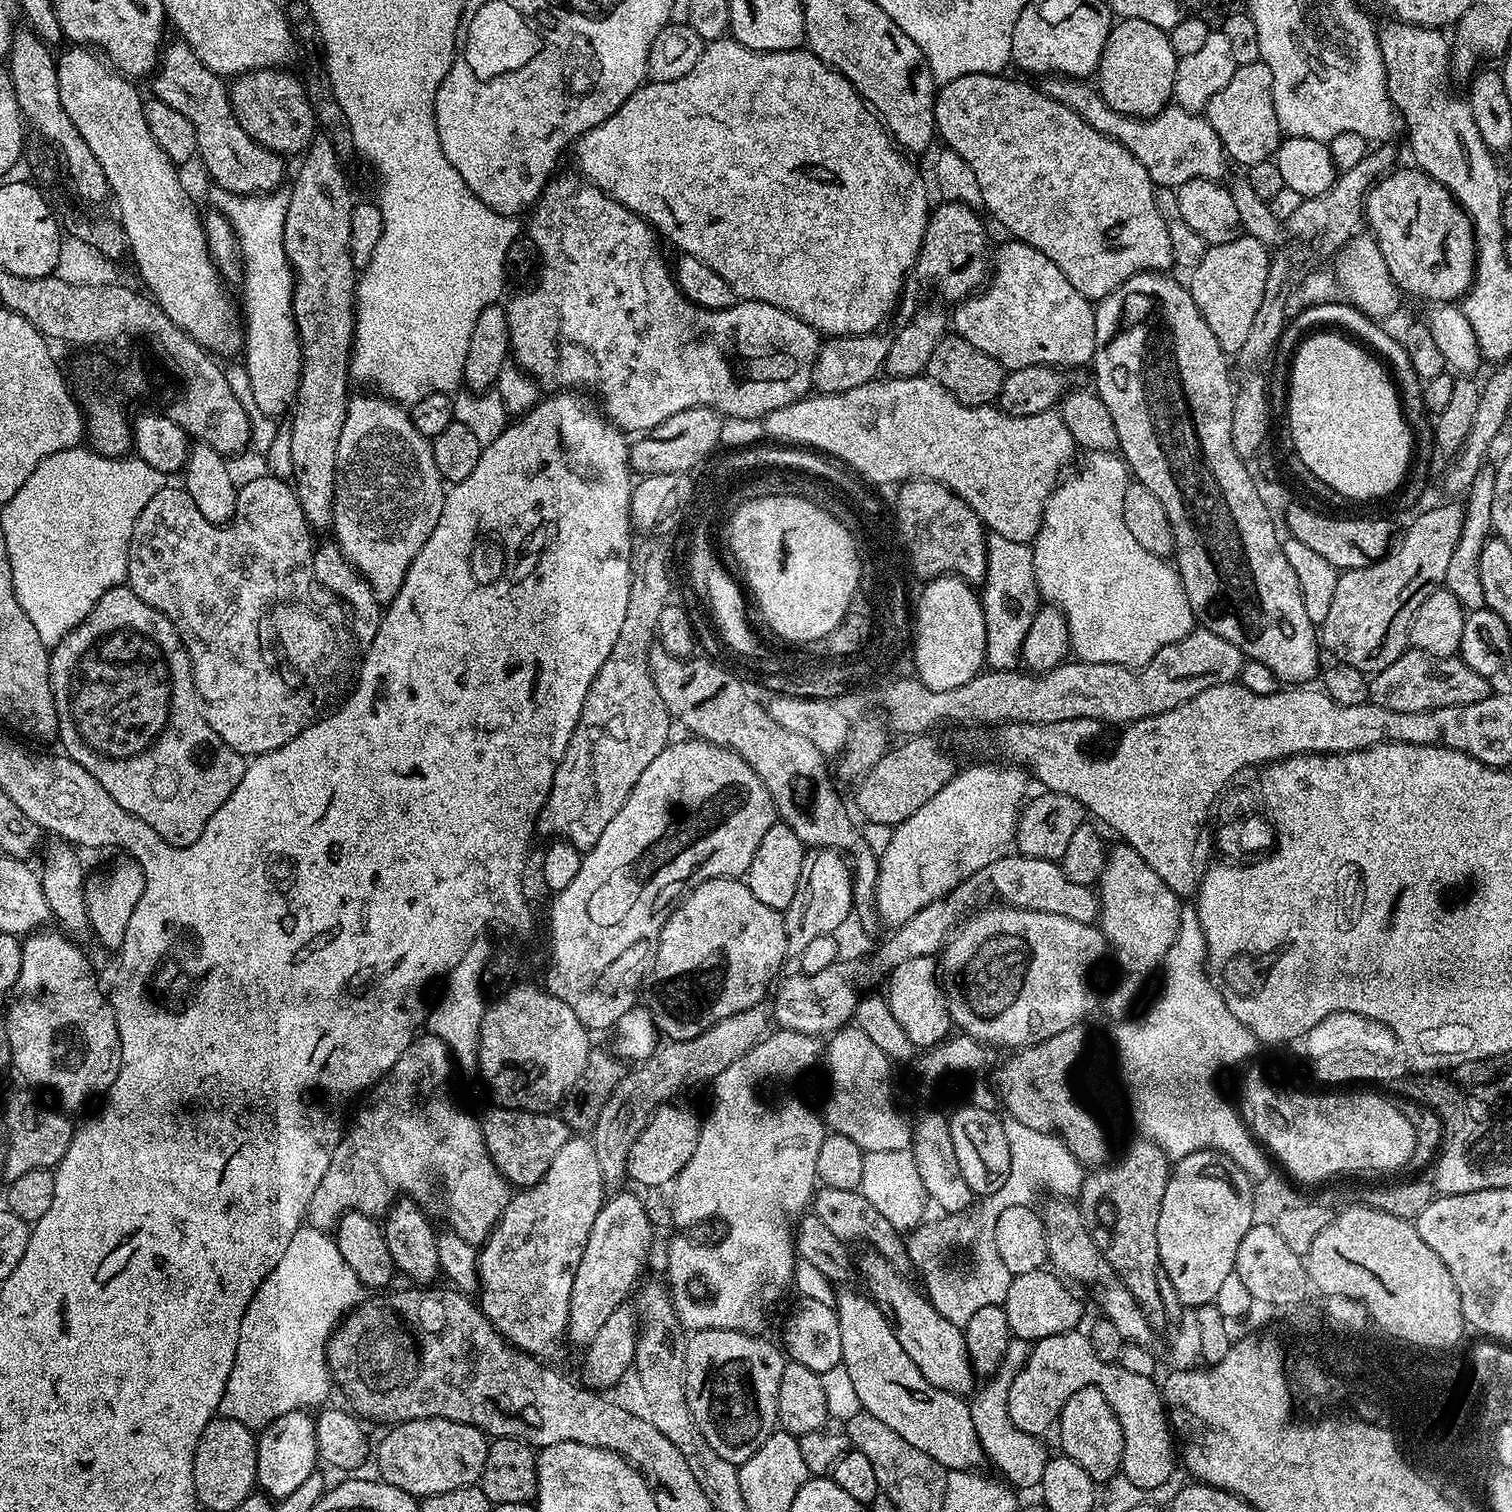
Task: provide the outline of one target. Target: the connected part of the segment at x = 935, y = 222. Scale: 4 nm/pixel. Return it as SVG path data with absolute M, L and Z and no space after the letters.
M940 202L931 209L926 234L922 238L920 253L916 259L914 276L924 284L933 284L941 301L959 302L967 300L989 279L990 276L990 248L988 252L988 232L980 221L981 213L975 207L955 202Z

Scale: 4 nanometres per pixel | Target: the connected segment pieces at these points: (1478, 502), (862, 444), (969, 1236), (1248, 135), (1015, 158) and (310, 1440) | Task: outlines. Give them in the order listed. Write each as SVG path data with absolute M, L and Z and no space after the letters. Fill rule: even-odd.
M1484 466L1477 473L1466 493L1463 501L1464 521L1462 522L1462 534L1454 546L1454 554L1450 554L1450 563L1446 565L1446 578L1443 587L1447 588L1454 598L1464 607L1465 613L1473 612L1485 607L1484 595L1482 594L1481 575L1478 574L1478 566L1482 558L1484 543L1493 535L1492 507L1494 506L1494 482L1496 473L1491 467Z
M927 375L907 376L906 378L877 378L866 382L862 386L854 386L854 390L845 392L830 392L827 394L812 394L803 400L796 400L790 406L773 408L768 415L763 417L764 432L773 441L784 446L807 446L824 456L847 466L857 477L865 476L872 484L886 484L893 486L899 480L936 480L939 484L945 484L951 492L963 498L968 505L978 514L978 518L984 523L988 532L1002 534L1002 538L1011 538L1014 542L1022 542L1031 545L1035 541L1040 523L1044 517L1044 506L1052 494L1053 488L1058 483L1058 477L1065 471L1064 463L1071 458L1074 453L1072 435L1070 430L1062 422L1059 411L1049 410L1042 414L1030 414L1029 416L1011 416L999 406L992 404L963 404L960 400L955 400L945 388L938 386L938 382L929 380Z
M1010 1115L1003 1117L1003 1130L1006 1132L1006 1142L1010 1148L1010 1172L1001 1189L996 1190L994 1194L981 1197L964 1211L943 1213L938 1218L929 1217L922 1220L909 1231L904 1242L907 1259L909 1262L911 1260L922 1274L921 1285L928 1300L947 1321L953 1322L960 1329L964 1329L982 1308L992 1305L1001 1307L1010 1289L1013 1275L996 1250L995 1232L1001 1214L1013 1206L1033 1205L1036 1196L1042 1190L1048 1190L1058 1198L1079 1197L1086 1175L1084 1166L1077 1162L1073 1152L1057 1134L1034 1130ZM952 1250L968 1250L968 1258L951 1262Z
M1261 59L1237 66L1234 78L1210 98L1203 115L1210 122L1214 134L1224 144L1229 161L1241 164L1245 169L1258 162L1273 159L1282 139L1278 114L1274 114L1274 74Z
M966 74L962 78L954 78L949 84L940 84L936 94L936 104L932 108L936 115L936 131L939 139L947 147L954 150L974 170L974 178L978 178L978 190L982 190L982 208L989 212L1002 227L1008 231L1009 237L1021 240L1024 244L1034 246L1034 250L1042 250L1062 274L1066 274L1066 282L1078 290L1078 294L1085 296L1087 300L1099 302L1106 294L1110 294L1116 285L1124 280L1129 280L1136 272L1149 270L1168 270L1173 267L1172 247L1170 246L1170 234L1166 230L1166 222L1162 222L1162 214L1158 214L1156 205L1156 188L1152 183L1150 174L1146 174L1146 166L1126 150L1114 138L1094 130L1086 118L1074 114L1070 106L1062 106L1054 98L1050 98L1039 87L1027 84L1024 80L1011 80L1008 74L991 76L982 74Z
M307 1411L282 1414L259 1433L256 1442L256 1482L264 1495L273 1501L284 1500L286 1494L291 1494L299 1484L306 1482L306 1478L310 1478L317 1468L316 1422Z

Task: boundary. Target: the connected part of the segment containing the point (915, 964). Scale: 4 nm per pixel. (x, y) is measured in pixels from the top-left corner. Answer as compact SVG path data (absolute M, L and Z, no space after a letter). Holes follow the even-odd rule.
M933 957L906 958L886 978L886 999L895 1021L906 1030L907 1037L920 1050L931 1050L949 1039L954 1025L944 996L944 985L938 975L938 964ZM950 1031L950 1032L948 1032Z

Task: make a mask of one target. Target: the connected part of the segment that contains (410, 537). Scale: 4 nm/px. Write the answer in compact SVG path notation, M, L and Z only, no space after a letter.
M379 394L372 396L353 395L348 401L348 413L346 422L342 426L342 438L338 438L338 462L336 463L336 501L332 504L332 528L336 536L335 543L340 545L344 552L344 557L356 567L356 571L363 576L364 581L372 587L377 599L381 602L393 600L406 578L406 570L410 568L410 562L426 546L426 538L434 534L434 526L438 526L438 518L442 514L442 506L446 495L446 484L440 475L438 466L434 462L434 454L429 437L418 434L414 430L414 422L410 422L408 417L408 408L396 403L395 400L389 400L388 397Z

